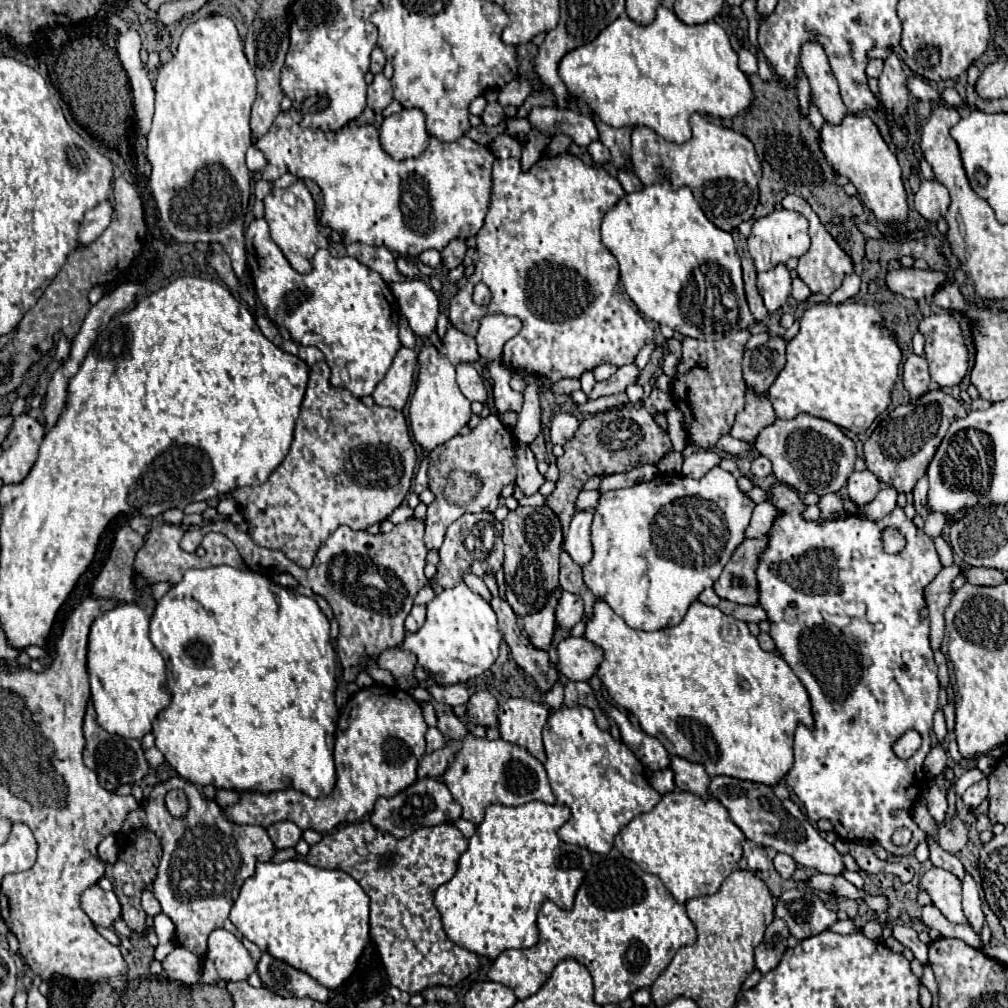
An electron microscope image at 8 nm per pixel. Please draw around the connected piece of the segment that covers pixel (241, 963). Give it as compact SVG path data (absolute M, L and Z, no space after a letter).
M213 930L209 936L209 958L213 960L217 974L223 982L237 982L247 980L249 974L255 970L255 962L251 960L249 952L227 930Z

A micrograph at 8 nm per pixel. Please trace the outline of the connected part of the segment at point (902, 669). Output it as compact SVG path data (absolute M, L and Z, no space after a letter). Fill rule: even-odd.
M775 484L769 494L769 500L783 512L783 516L771 526L769 546L757 568L759 604L769 616L769 634L775 640L781 658L805 686L813 712L813 728L799 724L795 730L795 762L785 774L785 780L803 802L807 818L827 818L841 840L879 840L889 854L913 854L915 846L925 840L925 834L913 822L909 810L925 788L923 760L931 750L929 734L933 730L933 714L937 710L939 696L937 664L929 646L929 610L923 596L925 586L943 568L935 544L923 530L913 526L899 506L877 522L861 520L859 516L847 516L833 522L807 522L801 516L805 504L793 488ZM889 524L895 524L895 530L905 538L905 548L899 554L887 554L883 550L881 534ZM867 596L877 596L879 606L875 616L879 616L879 632L874 631L871 623L853 619L843 629L827 630L817 640L809 640L807 624L829 624L829 616L869 616ZM907 730L917 730L923 744L913 758L899 760L893 754L893 744ZM899 828L909 828L913 834L905 846L895 846L891 842L893 832Z

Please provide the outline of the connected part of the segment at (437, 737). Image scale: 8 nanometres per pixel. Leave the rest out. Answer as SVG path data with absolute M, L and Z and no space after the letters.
M429 728L425 734L426 752L433 752L437 748L441 748L445 744L445 738L441 736L441 732L437 728Z

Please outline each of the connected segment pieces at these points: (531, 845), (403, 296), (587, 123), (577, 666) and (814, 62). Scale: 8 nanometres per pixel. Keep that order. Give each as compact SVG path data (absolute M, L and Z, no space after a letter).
M529 802L515 808L491 804L487 808L485 820L469 838L469 848L461 856L455 876L435 890L435 908L441 914L443 928L451 942L469 952L495 960L505 950L531 948L537 944L535 918L545 900L555 902L563 910L573 908L577 888L591 866L591 854L585 848L565 844L557 838L557 830L569 818L571 812L567 806L543 802Z
M403 280L389 284L397 298L401 314L409 320L411 328L419 336L429 336L435 330L439 316L439 302L435 292L421 280Z
M533 108L529 122L547 136L565 134L579 146L589 146L599 138L593 118L589 114L579 114L573 108Z
M565 638L557 644L557 670L569 680L589 680L601 660L601 648L585 638Z
M805 44L801 50L801 66L811 84L813 104L823 114L825 122L837 126L849 114L837 88L837 80L829 68L827 56L819 44Z

